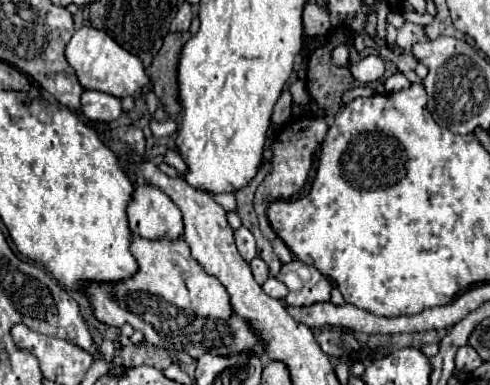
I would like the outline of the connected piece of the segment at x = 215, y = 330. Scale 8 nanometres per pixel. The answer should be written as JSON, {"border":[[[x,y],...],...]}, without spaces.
{"border":[[[131,235],[131,253],[135,261],[139,263],[137,273],[123,281],[87,281],[83,283],[83,295],[89,299],[93,307],[93,315],[97,321],[121,327],[129,323],[133,329],[139,329],[145,335],[145,341],[163,347],[169,351],[185,351],[193,359],[203,357],[207,351],[213,351],[215,355],[233,355],[243,351],[261,351],[261,341],[251,331],[251,327],[239,319],[231,305],[229,295],[225,287],[219,283],[219,279],[207,275],[203,267],[189,255],[189,245],[183,239],[143,239],[139,235]]]}

